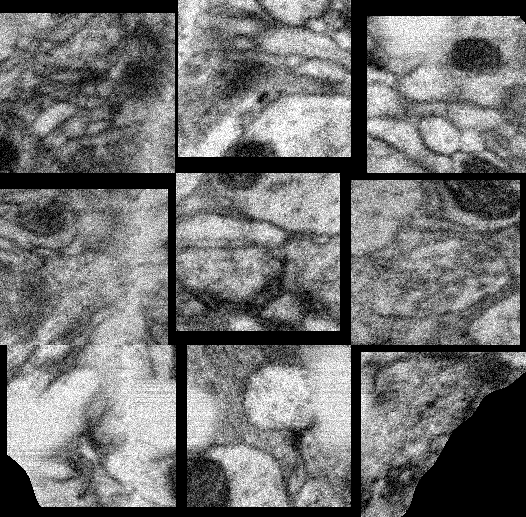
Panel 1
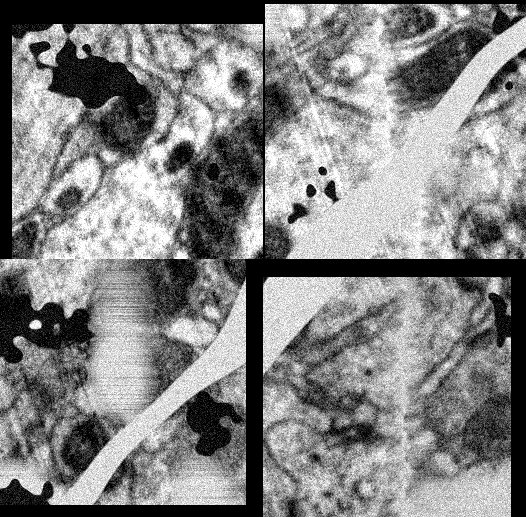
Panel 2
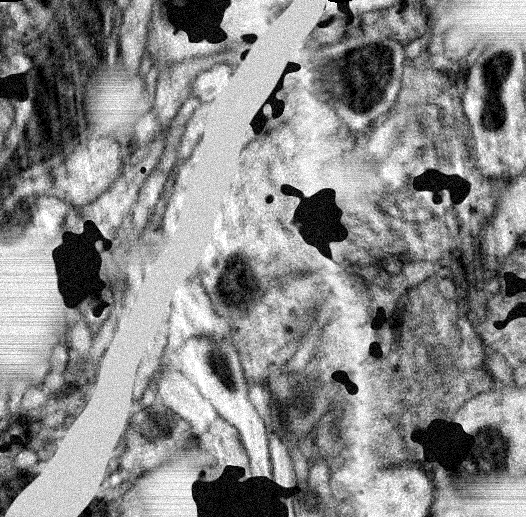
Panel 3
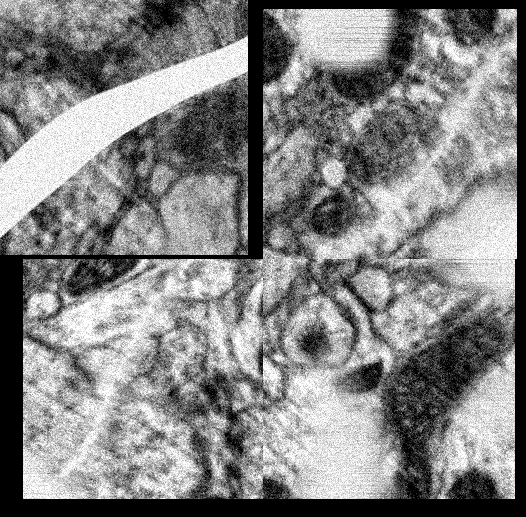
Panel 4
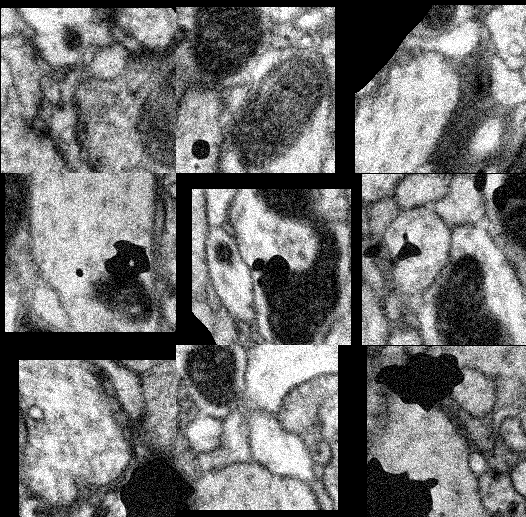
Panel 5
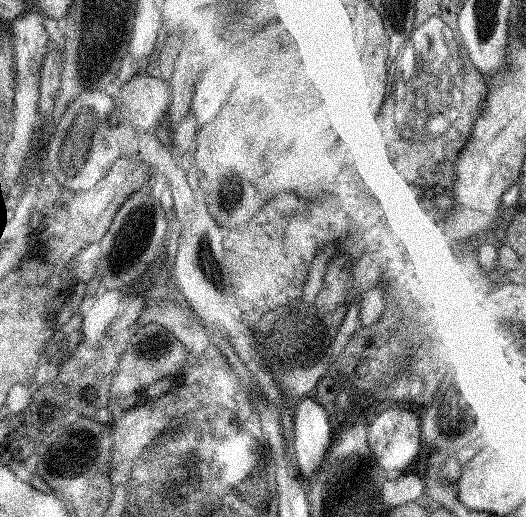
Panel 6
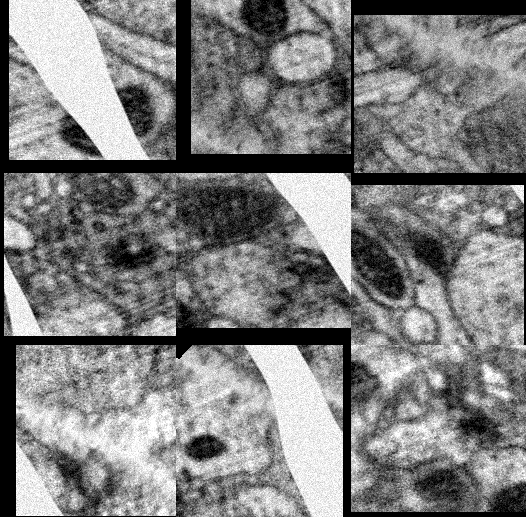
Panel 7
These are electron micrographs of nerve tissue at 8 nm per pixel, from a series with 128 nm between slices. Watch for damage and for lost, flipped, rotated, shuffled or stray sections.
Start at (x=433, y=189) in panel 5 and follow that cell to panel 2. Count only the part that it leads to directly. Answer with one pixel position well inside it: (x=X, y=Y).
(x=176, y=52)

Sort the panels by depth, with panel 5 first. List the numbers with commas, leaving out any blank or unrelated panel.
5, 4, 2, 7, 1, 3, 6

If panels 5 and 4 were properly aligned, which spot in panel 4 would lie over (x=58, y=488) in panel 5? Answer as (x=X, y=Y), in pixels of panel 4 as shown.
(x=20, y=13)

